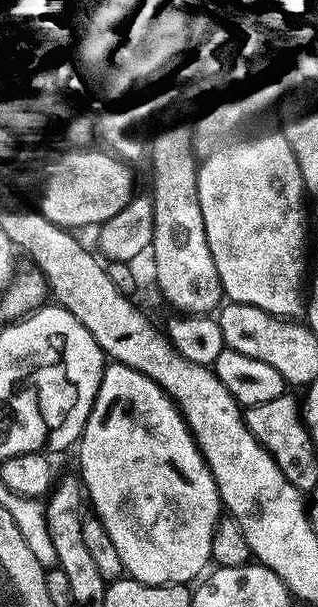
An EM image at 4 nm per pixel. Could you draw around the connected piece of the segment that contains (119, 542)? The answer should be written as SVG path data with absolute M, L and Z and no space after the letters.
M109 361L104 368L104 375L98 388L98 396L92 405L90 416L84 425L84 432L80 436L78 451L80 450L80 470L78 477L83 485L87 501L92 502L95 517L102 520L106 532L110 532L110 540L114 540L114 548L118 548L118 556L122 556L127 577L136 578L139 582L145 582L151 586L170 586L173 584L191 583L191 578L199 579L205 573L204 565L212 562L211 545L214 543L215 530L222 517L220 493L214 484L214 476L206 464L206 460L200 455L200 449L192 438L180 410L170 400L170 396L154 380L142 376L132 368L126 368L124 364Z

